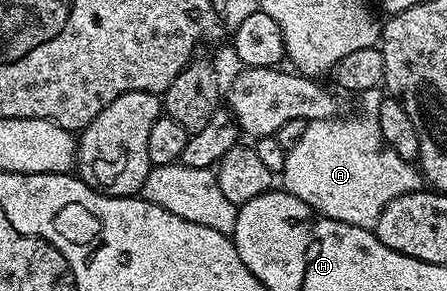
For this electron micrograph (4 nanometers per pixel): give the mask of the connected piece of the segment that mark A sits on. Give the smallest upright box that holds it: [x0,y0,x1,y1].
[279,116,423,230]

